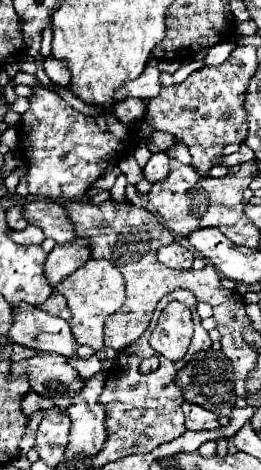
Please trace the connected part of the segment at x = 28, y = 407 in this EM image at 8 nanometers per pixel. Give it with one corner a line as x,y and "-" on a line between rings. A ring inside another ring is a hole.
29,390
29,392
25,394
23,402
21,402
21,410
23,410
25,416
31,416
31,414
37,412
37,410
47,410
47,408
51,408
51,406
55,406
55,404
49,404
47,398
39,396
39,394
33,392
33,390

